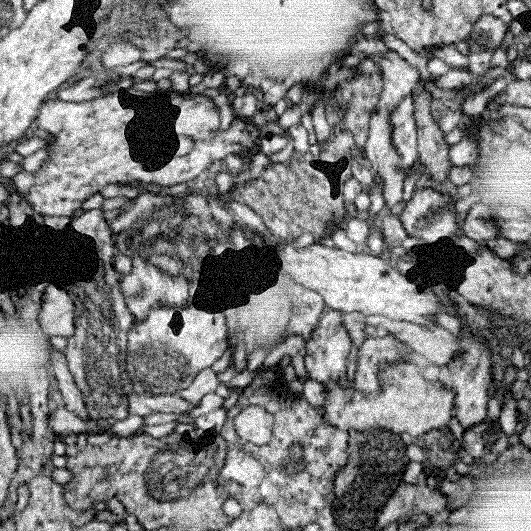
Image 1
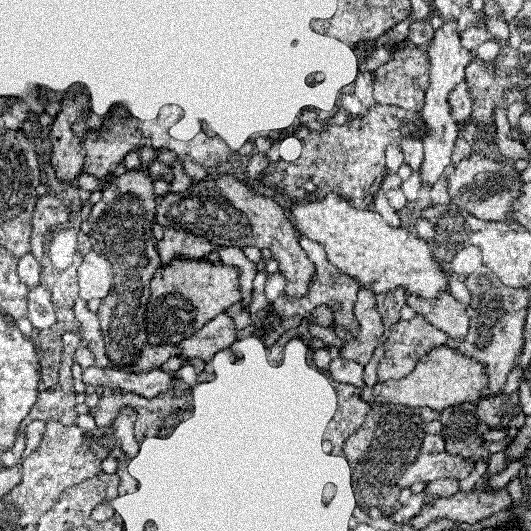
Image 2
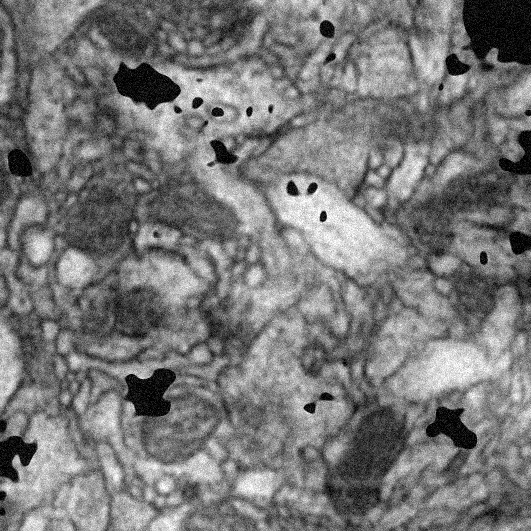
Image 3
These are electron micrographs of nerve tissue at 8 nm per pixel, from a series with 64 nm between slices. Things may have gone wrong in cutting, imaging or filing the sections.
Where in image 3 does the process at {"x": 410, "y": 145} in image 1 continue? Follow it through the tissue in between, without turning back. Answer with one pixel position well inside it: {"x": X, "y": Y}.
{"x": 454, "y": 88}

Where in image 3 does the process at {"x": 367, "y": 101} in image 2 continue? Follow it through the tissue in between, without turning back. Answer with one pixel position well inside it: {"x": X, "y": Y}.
{"x": 350, "y": 83}

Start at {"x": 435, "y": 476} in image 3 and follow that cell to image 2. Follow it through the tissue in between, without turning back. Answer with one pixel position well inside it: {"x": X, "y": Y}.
{"x": 443, "y": 488}

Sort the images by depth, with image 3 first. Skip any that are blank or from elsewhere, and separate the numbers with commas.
3, 2, 1

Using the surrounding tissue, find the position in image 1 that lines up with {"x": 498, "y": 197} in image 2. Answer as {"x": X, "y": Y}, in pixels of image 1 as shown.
{"x": 454, "y": 218}

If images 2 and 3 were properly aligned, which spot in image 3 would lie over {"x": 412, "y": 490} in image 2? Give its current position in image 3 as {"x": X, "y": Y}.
{"x": 391, "y": 494}

